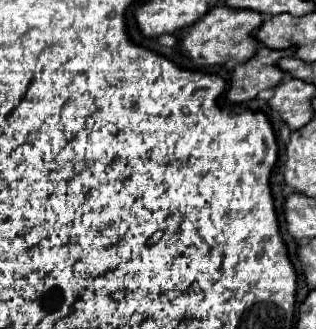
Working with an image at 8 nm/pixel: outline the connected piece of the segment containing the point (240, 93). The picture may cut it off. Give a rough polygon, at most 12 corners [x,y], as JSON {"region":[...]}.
{"region":[[260,46],[232,70],[226,100],[248,102],[284,78],[274,62],[290,50]]}

